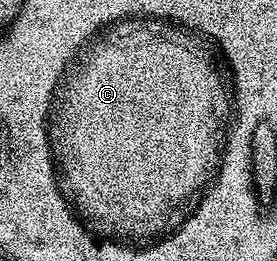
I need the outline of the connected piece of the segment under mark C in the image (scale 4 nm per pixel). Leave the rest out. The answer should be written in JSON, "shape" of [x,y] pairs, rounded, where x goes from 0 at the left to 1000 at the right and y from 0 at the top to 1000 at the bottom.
{"shape":[[[545,61],[451,69],[448,80],[412,84],[386,103],[300,195],[303,238],[278,234],[267,264],[242,287],[224,330],[224,356],[209,375],[209,402],[181,452],[173,533],[188,544],[188,602],[202,625],[217,724],[227,728],[260,801],[274,808],[274,831],[347,908],[451,935],[545,935],[617,897],[621,885],[646,881],[650,862],[704,801],[718,751],[776,678],[794,636],[816,517],[830,494],[830,456],[845,437],[845,375],[830,356],[827,318],[823,330],[809,318],[809,299],[794,287],[762,199],[733,169],[740,172],[704,126],[596,84],[585,69]]]}

